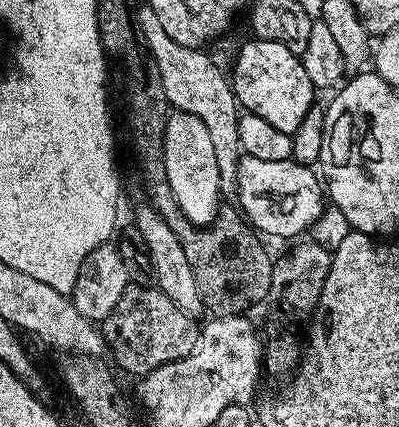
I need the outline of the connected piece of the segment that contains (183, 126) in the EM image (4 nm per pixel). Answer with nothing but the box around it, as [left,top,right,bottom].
[163,110,221,227]

